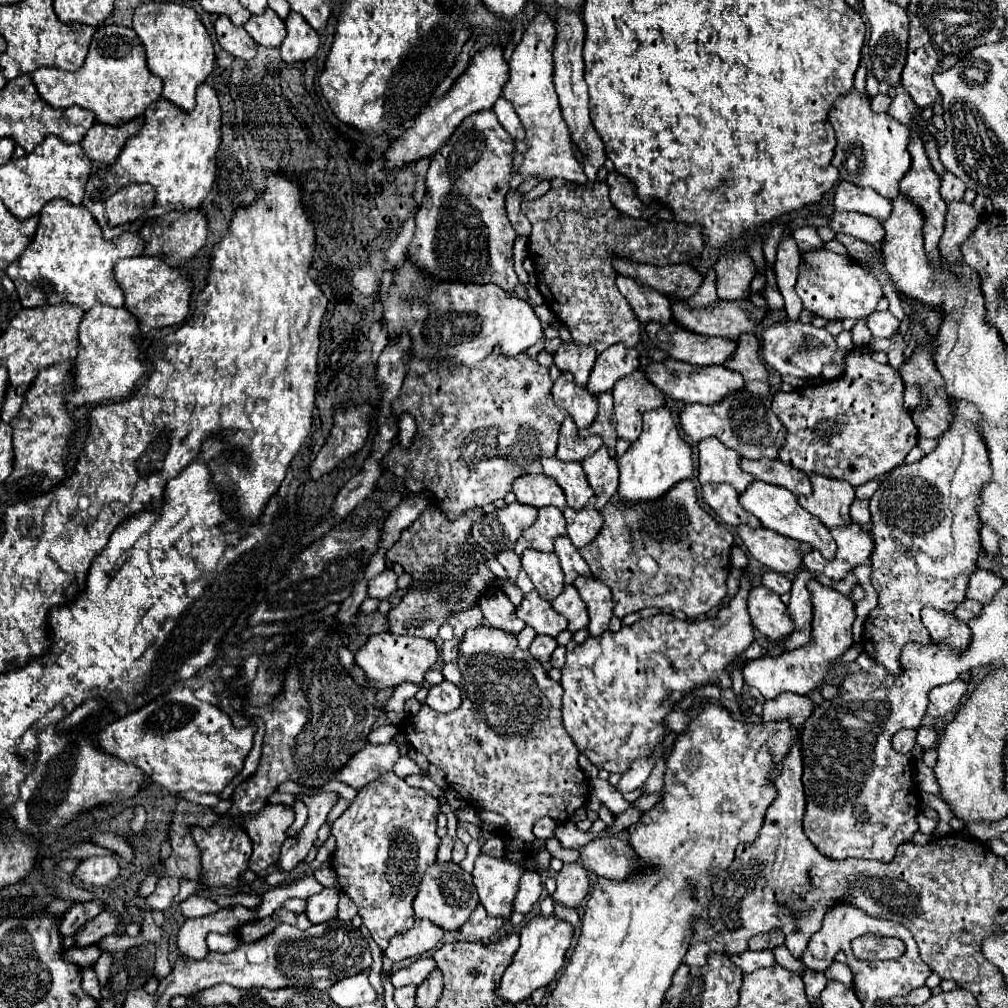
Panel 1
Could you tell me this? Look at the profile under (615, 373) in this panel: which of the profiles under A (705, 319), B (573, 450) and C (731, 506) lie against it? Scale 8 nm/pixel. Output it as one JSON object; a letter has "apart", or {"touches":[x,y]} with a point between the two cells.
{"A":"apart","B":"apart","C":"apart"}

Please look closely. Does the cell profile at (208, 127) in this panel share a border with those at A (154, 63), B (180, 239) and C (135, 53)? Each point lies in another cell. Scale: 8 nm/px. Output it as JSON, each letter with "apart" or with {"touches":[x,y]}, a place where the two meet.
{"A":{"touches":[181,107]},"B":{"touches":[181,208]},"C":{"touches":[150,105]}}

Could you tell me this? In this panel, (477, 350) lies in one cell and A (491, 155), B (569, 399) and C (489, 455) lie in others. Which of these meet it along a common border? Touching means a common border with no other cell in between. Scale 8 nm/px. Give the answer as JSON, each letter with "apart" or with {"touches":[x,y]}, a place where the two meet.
{"A":{"touches":[456,281]},"B":"apart","C":{"touches":[464,363]}}

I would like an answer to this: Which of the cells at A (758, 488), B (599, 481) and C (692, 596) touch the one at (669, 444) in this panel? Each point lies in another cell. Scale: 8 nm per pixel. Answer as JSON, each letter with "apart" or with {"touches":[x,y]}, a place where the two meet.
{"A":"apart","B":{"touches":[618,477]},"C":{"touches":[653,498]}}

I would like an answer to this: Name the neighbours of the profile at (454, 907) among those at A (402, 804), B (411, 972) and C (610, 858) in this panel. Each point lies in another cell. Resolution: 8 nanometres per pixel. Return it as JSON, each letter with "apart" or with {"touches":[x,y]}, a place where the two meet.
{"A":{"touches":[419,888]},"B":"apart","C":"apart"}

